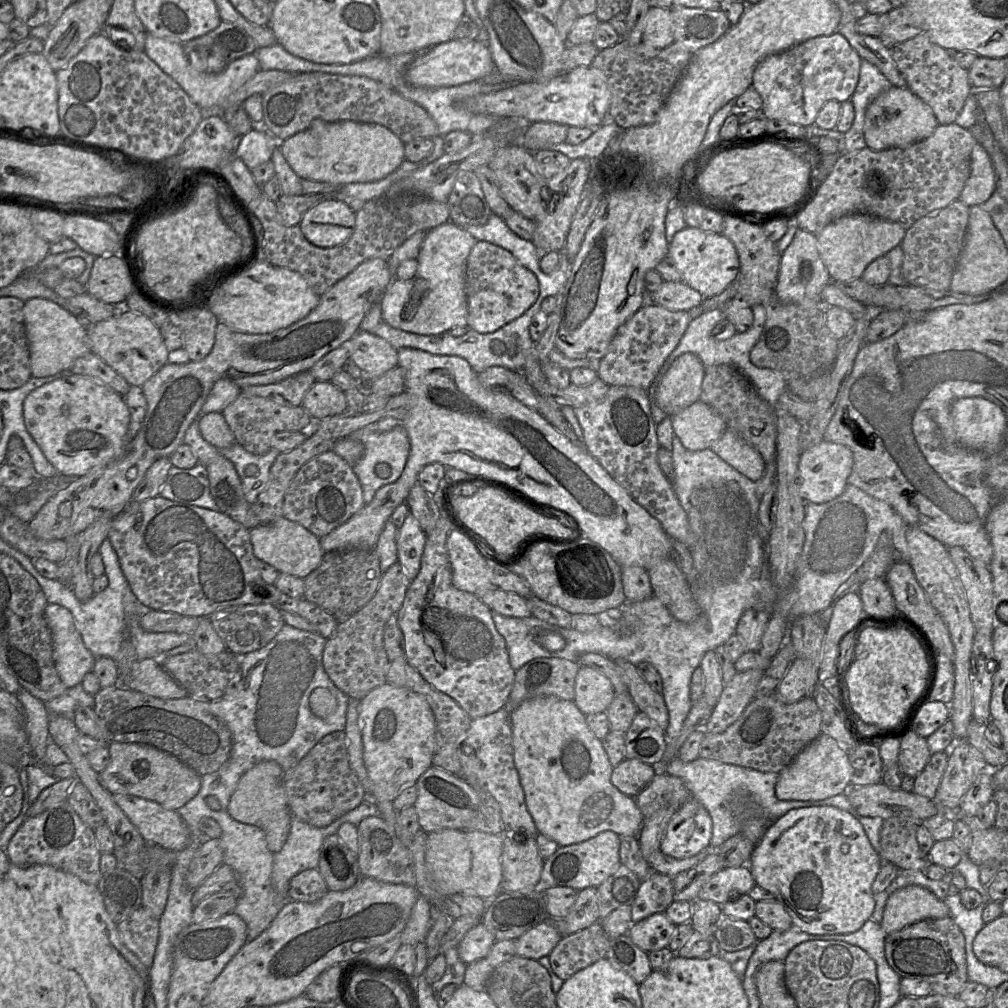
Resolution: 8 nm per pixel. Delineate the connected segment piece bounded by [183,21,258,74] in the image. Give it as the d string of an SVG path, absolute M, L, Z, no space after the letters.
M222 21L214 30L183 44L186 58L200 72L217 74L229 63L258 48L241 28Z

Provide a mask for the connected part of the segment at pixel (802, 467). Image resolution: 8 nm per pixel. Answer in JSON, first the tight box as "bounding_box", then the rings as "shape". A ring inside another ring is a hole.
{"bounding_box":[798,440,853,504],"shape":[[[826,440],[802,451],[798,464],[798,484],[802,498],[807,503],[822,504],[839,497],[848,485],[853,463],[853,454],[848,447]]]}

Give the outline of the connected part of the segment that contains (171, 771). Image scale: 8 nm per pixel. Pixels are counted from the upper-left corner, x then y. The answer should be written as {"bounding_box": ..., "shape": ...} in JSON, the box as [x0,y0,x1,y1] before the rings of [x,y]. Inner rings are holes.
{"bounding_box":[99,742,202,811],"shape":[[[111,742],[108,766],[99,774],[102,785],[112,794],[122,793],[148,799],[167,810],[177,811],[194,798],[202,785],[201,776],[175,756],[151,745]]]}

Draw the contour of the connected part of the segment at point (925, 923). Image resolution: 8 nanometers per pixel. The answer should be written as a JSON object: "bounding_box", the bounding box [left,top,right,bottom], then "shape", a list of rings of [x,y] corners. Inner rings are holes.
{"bounding_box":[885,916,969,997],"shape":[[[951,916],[921,920],[888,934],[885,956],[901,978],[924,981],[930,985],[933,994],[958,997],[969,981],[965,937]]]}

